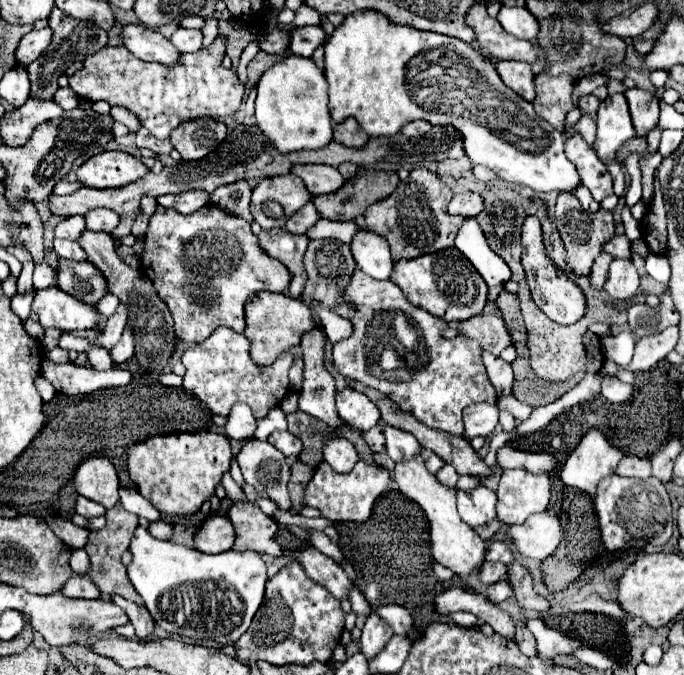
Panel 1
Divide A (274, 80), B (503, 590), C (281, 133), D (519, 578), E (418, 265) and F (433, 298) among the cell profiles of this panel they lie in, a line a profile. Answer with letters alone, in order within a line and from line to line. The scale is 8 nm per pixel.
A C
B
D
E F

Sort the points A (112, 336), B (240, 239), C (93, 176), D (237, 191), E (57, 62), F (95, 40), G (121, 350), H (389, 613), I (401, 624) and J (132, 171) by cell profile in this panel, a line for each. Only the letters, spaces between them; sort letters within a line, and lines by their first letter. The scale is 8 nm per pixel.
A
B
C J
D
E F
G
H I

